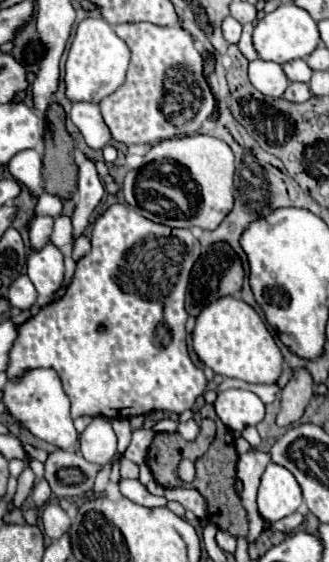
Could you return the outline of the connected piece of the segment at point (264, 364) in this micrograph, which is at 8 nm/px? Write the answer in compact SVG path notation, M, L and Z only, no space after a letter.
M230 295L216 299L200 311L192 331L192 347L206 367L224 377L248 383L276 383L282 373L282 353L264 321L248 303Z

